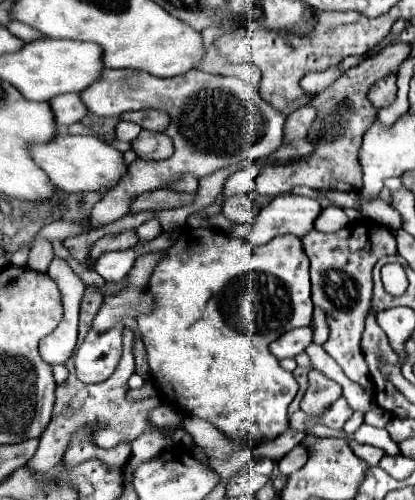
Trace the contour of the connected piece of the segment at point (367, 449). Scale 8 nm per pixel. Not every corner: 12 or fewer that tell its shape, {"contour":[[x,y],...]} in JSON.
{"contour":[[356,443],[354,453],[368,465],[378,465],[382,449]]}

